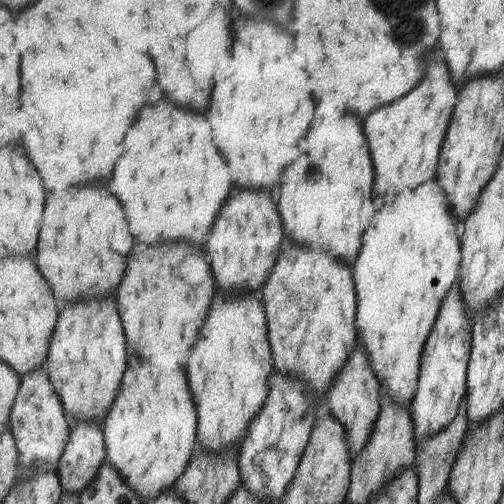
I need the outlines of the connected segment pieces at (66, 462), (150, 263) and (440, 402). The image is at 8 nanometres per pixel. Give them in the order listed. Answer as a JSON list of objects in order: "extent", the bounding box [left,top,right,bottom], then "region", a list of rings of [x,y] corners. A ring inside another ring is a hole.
[{"extent":[59,422,107,494],"region":[[[97,422],[71,423],[71,438],[59,460],[59,480],[63,494],[77,494],[91,484],[107,460],[103,425]]]},{"extent":[116,242,217,356],"region":[[[157,242],[157,246],[147,246],[147,244],[135,244],[133,250],[129,256],[127,256],[127,270],[125,270],[125,276],[119,283],[117,288],[116,302],[117,310],[119,310],[119,316],[125,316],[125,332],[129,336],[129,342],[135,344],[135,350],[137,354],[141,356],[155,356],[159,352],[165,352],[165,348],[171,348],[171,346],[183,346],[185,350],[191,350],[195,346],[195,340],[197,340],[197,334],[205,322],[205,316],[207,316],[207,308],[209,304],[213,302],[213,296],[215,296],[215,288],[217,288],[217,282],[213,276],[209,276],[209,280],[201,286],[189,286],[181,276],[179,276],[179,268],[181,264],[185,262],[185,256],[187,254],[195,254],[195,256],[203,256],[201,248],[199,246],[191,246],[187,248],[189,244],[175,244],[171,246],[169,242]]]},{"extent":[411,283,473,444],"region":[[[459,283],[453,284],[449,296],[441,304],[436,327],[433,328],[421,363],[420,383],[417,387],[417,400],[412,402],[411,416],[415,424],[415,444],[421,440],[443,432],[459,414],[461,402],[468,392],[468,366],[473,348],[473,323],[467,314],[465,298],[459,290]]]}]

